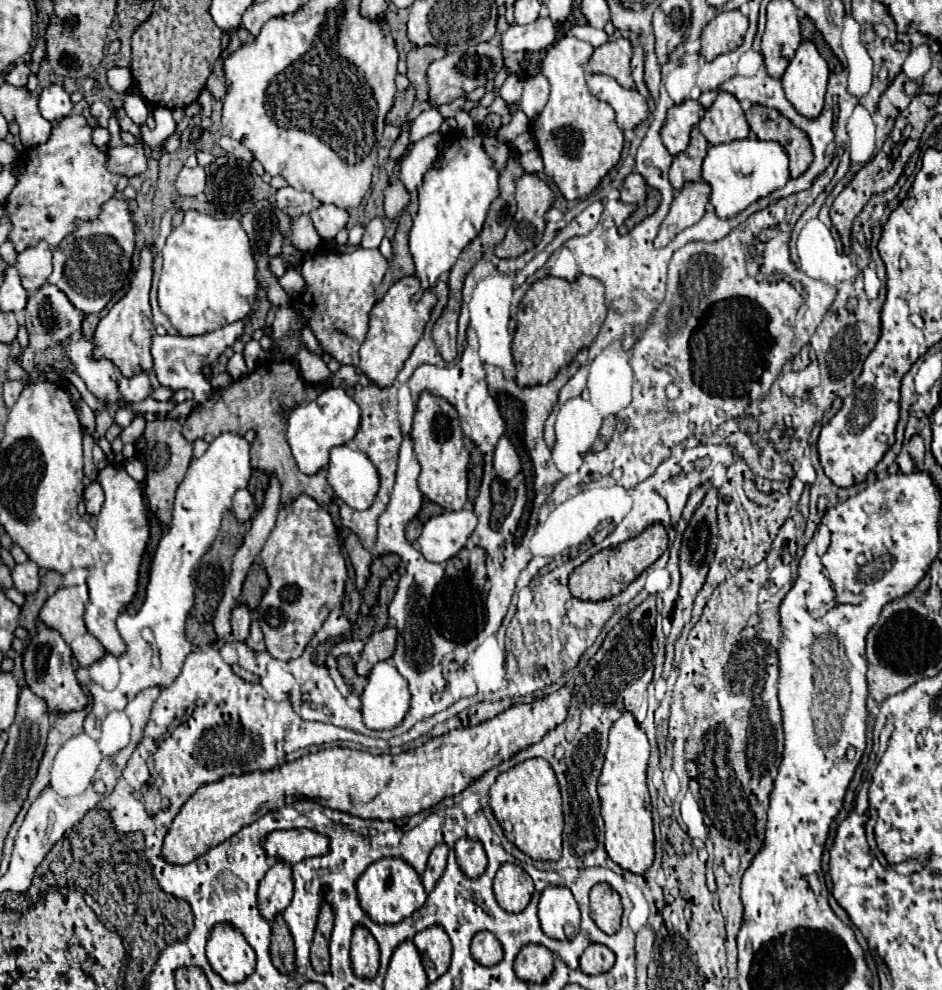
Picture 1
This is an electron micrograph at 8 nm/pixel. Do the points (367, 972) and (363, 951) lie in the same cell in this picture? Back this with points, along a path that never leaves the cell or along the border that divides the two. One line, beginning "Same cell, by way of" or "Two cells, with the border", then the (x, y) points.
Same cell, by way of (363, 969)

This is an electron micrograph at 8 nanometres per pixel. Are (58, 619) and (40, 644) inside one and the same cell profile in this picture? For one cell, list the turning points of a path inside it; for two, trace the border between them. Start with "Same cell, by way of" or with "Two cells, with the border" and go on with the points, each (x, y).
Two cells, with the border (39, 621), (46, 624), (48, 628), (53, 628), (60, 633), (60, 636), (72, 649), (73, 659)

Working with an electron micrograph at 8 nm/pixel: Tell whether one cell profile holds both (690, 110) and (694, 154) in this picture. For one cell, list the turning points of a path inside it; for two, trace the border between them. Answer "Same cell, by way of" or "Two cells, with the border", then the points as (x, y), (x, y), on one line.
Two cells, with the border (673, 157), (676, 156), (677, 153), (684, 152), (684, 150), (688, 147), (692, 128), (698, 125)

